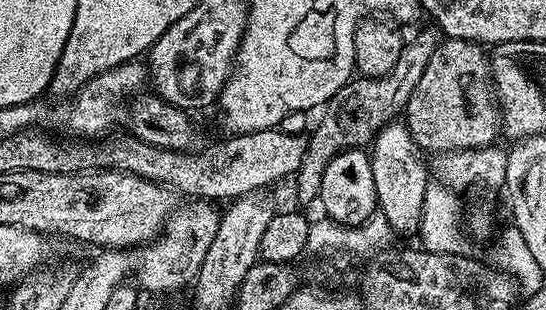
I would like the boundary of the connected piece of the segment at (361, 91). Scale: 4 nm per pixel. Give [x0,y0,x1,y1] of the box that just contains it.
[293,27,441,205]

